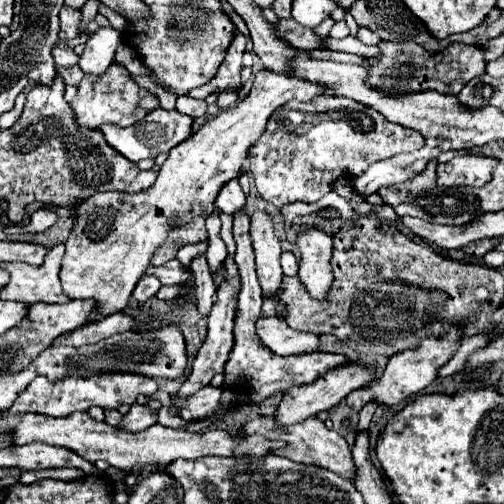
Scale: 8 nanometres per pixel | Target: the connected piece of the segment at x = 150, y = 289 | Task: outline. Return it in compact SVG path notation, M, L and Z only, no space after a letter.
M144 275L140 281L138 281L138 285L136 285L136 289L134 289L134 293L132 293L132 297L136 299L136 303L138 303L138 307L142 307L150 297L154 297L156 295L156 291L160 289L160 279L158 277L154 277L154 275Z

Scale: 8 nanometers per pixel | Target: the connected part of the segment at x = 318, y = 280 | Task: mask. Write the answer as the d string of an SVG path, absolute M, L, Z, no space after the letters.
M310 229L298 237L298 249L302 253L298 279L316 301L328 301L334 273L330 265L332 237L324 231Z

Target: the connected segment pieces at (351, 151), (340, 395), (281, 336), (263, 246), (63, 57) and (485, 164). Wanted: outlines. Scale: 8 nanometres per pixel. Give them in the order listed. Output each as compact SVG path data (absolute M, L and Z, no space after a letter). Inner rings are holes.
M324 95L324 97L318 97L308 103L290 101L288 105L282 105L268 119L268 127L262 133L262 137L258 139L258 143L254 143L254 147L250 147L248 165L250 165L250 173L254 175L258 193L274 207L282 207L292 201L314 203L314 201L322 199L324 195L328 195L330 191L334 191L336 179L360 177L376 161L394 157L398 153L416 151L422 147L424 147L424 137L418 131L406 129L392 121L386 121L386 117L382 117L376 109L370 109L354 99Z
M350 363L350 365L344 365L344 367L338 367L338 369L332 369L330 373L322 375L318 381L310 383L310 385L304 385L304 387L294 387L290 391L284 393L284 399L280 401L276 413L274 413L274 419L278 421L278 425L294 425L294 423L300 423L300 421L306 421L308 417L314 417L318 415L320 411L328 411L330 407L334 407L336 403L340 403L344 397L348 397L352 391L360 389L364 383L368 383L372 379L372 371L366 369L364 365L360 363Z
M260 317L256 335L276 355L298 355L318 351L318 335L294 331L280 317Z
M258 211L250 219L250 237L256 253L256 271L258 271L258 281L262 287L264 297L276 299L278 289L282 285L282 265L280 265L280 241L274 235L272 229L272 219Z
M60 41L56 47L54 47L54 61L56 61L56 65L60 65L60 67L74 67L74 65L78 65L76 61L78 61L78 55L74 53L74 49L70 49L64 41Z
M454 157L448 163L440 163L436 169L436 185L440 189L448 187L482 187L492 179L492 171L496 167L494 159L488 157Z

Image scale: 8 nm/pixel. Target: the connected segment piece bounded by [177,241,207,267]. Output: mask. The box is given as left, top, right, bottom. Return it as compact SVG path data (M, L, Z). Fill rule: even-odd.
M207 241L197 244L184 245L179 249L177 253L177 259L184 266L190 267L192 259L200 253L205 253L206 250L207 250Z

